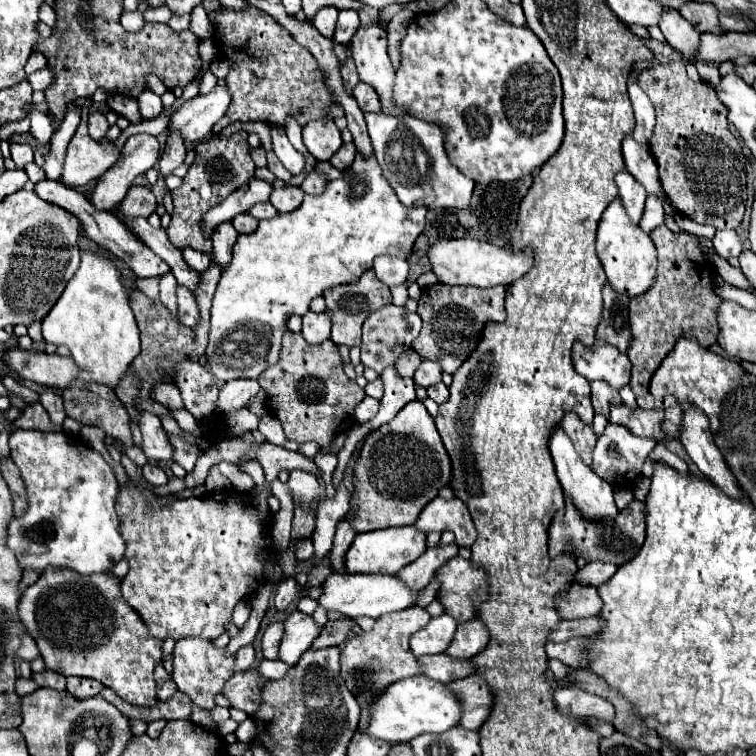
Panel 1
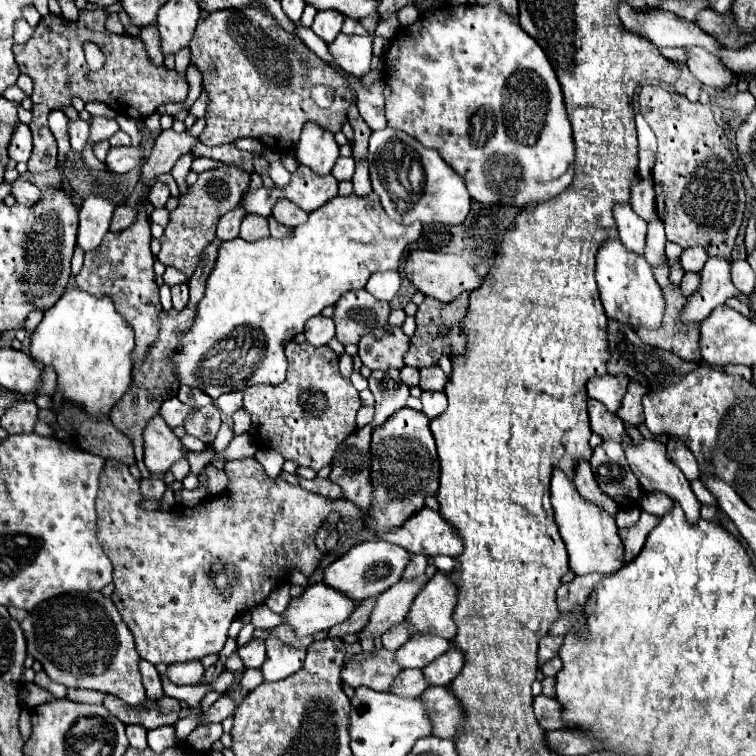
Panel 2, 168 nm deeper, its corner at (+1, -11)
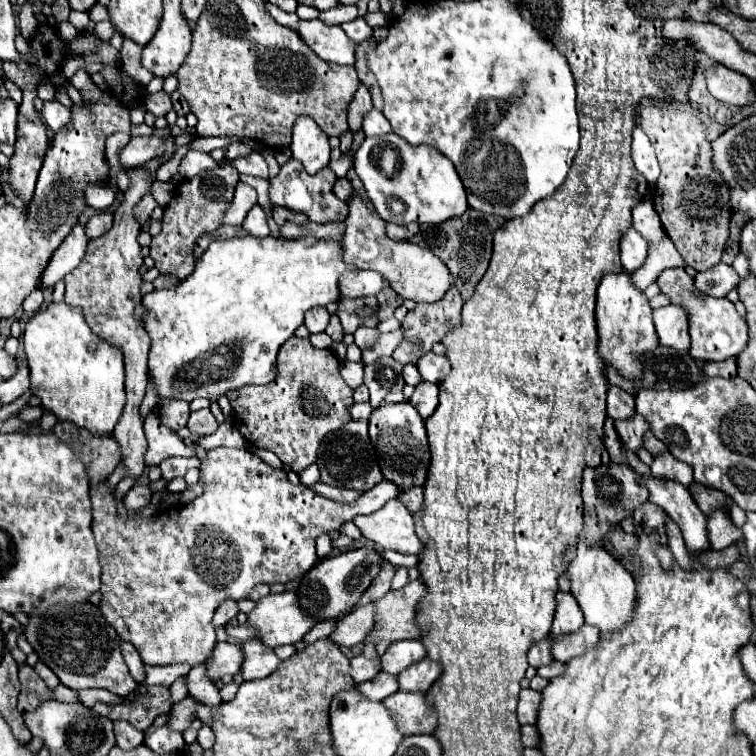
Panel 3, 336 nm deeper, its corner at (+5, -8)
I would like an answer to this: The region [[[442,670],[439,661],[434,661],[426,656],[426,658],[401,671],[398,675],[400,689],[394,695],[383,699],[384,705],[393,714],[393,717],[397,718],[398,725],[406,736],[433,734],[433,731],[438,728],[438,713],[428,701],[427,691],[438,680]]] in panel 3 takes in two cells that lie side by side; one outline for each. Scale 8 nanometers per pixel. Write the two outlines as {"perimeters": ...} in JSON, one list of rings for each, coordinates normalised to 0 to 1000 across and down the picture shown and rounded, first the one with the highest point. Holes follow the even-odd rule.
{"perimeters":[[[[563,868],[563,870],[546,877],[544,882],[529,889],[526,893],[529,913],[565,917],[585,892],[585,886],[581,874],[574,874]]],[[[530,914],[507,925],[508,933],[525,950],[530,967],[541,972],[573,971],[579,963],[579,943],[565,925],[565,917]]]]}

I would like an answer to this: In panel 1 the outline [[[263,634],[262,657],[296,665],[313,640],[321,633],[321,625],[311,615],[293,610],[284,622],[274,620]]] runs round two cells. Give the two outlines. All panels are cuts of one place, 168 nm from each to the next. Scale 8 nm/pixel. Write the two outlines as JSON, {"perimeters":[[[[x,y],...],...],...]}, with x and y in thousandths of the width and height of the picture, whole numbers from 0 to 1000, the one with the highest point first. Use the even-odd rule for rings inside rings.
{"perimeters":[[[[388,807],[376,819],[376,840],[369,854],[370,874],[378,880],[392,880],[423,837],[425,827],[411,813]]],[[[362,820],[348,839],[347,869],[354,873],[370,873],[369,854],[376,840],[376,823]]]]}

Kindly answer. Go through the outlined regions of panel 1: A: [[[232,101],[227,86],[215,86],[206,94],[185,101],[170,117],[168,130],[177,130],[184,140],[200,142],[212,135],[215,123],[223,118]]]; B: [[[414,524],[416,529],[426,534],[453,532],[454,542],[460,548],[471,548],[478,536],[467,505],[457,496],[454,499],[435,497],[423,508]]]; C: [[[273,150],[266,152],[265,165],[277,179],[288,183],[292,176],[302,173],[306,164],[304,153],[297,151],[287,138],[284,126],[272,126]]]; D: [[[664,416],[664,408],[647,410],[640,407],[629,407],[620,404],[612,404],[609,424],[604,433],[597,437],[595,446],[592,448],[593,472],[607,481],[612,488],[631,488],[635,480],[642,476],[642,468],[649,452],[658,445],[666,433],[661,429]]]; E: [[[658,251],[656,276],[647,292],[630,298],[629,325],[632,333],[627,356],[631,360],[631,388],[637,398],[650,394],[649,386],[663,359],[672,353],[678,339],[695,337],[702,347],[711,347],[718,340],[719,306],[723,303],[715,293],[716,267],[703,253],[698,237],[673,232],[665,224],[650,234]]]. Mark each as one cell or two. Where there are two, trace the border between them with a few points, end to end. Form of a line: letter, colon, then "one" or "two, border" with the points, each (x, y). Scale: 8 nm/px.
A: one
B: one
C: two, border (273, 150), (280, 163), (292, 175)
D: two, border (609, 423), (622, 424), (636, 435), (650, 436), (658, 442)
E: one

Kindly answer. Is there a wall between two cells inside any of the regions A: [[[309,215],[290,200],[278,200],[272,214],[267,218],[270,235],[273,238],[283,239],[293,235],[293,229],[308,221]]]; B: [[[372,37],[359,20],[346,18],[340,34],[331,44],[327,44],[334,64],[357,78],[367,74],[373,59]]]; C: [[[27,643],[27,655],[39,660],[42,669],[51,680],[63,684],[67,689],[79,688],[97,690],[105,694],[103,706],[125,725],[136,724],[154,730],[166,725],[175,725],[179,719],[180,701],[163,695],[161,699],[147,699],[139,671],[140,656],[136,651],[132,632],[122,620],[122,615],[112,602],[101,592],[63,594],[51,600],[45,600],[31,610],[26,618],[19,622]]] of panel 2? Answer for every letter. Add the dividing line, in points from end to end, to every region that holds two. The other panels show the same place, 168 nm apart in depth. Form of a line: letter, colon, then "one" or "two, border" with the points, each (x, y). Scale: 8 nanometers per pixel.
A: two, border (271, 215), (280, 223), (292, 229)
B: two, border (341, 31), (347, 34), (367, 35)
C: two, border (105, 695), (114, 695), (125, 703), (135, 706), (146, 699)

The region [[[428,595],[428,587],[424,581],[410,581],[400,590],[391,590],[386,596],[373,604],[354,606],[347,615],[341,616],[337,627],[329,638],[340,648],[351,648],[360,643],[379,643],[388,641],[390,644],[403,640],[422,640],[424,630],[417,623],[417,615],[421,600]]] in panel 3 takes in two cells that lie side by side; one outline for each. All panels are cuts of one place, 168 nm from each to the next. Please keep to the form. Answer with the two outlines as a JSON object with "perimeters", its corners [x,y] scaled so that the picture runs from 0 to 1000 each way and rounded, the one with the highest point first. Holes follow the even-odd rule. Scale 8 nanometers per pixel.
{"perimeters":[[[[556,765],[540,770],[529,780],[517,780],[515,784],[511,784],[511,788],[495,796],[493,800],[499,806],[496,829],[488,844],[484,845],[484,849],[497,852],[501,848],[513,848],[517,852],[533,847],[558,847],[561,833],[553,828],[552,813],[557,794],[563,787],[566,787],[566,776]]],[[[493,799],[468,802],[459,813],[451,815],[446,829],[435,844],[450,857],[464,857],[468,853],[483,851],[495,833],[499,806]]]]}

